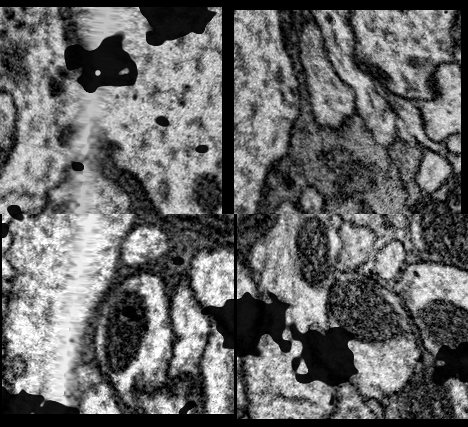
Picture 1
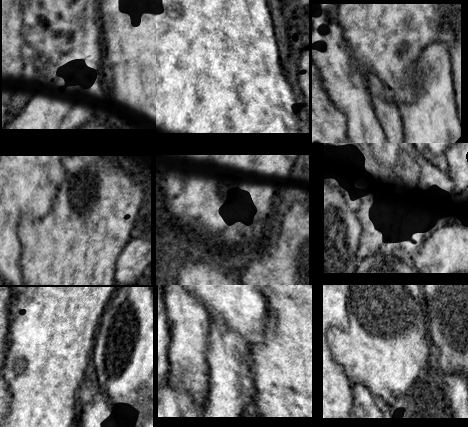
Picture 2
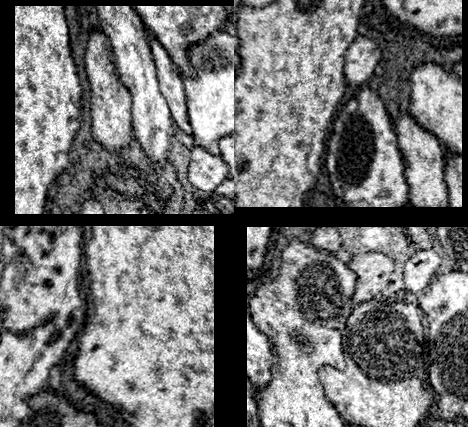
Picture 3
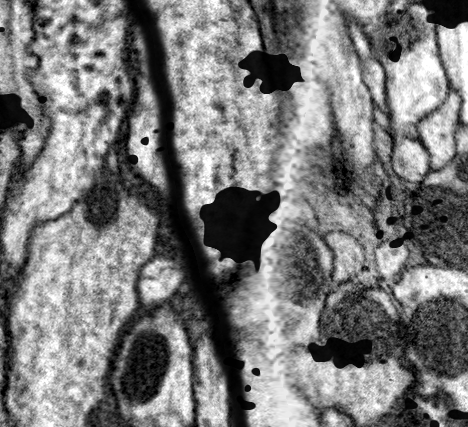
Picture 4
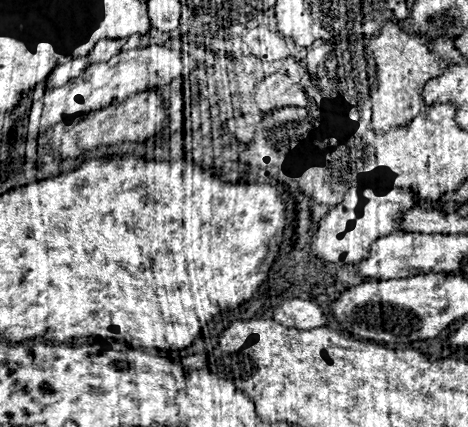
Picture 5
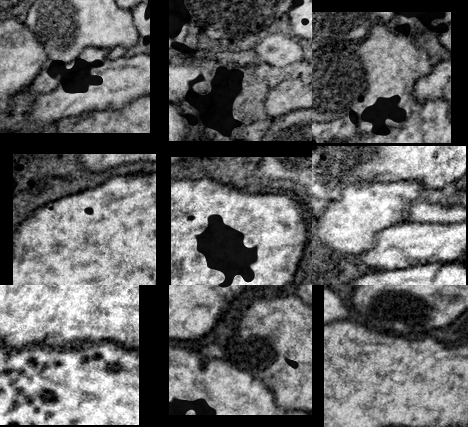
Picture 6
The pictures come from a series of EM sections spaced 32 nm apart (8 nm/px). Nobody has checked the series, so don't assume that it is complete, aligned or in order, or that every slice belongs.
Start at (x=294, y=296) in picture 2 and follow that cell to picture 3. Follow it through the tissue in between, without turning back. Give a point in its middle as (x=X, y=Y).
(x=299, y=314)

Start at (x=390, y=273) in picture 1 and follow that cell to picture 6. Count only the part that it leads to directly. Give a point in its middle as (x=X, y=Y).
(x=278, y=49)

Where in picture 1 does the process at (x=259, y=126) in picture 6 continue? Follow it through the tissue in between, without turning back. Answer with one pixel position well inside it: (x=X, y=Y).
(x=313, y=202)

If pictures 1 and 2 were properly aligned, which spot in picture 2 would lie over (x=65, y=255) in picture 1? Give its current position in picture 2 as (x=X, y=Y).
(x=70, y=262)

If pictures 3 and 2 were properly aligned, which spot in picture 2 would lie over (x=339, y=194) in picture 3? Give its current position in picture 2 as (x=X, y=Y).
(x=104, y=388)

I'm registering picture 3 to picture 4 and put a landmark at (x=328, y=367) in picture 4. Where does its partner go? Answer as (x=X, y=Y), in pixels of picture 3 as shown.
(x=354, y=387)

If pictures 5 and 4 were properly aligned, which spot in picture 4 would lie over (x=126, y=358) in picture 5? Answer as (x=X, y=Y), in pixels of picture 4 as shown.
(x=114, y=104)

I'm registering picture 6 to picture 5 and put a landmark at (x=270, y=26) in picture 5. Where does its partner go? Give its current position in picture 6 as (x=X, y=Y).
(x=285, y=32)

